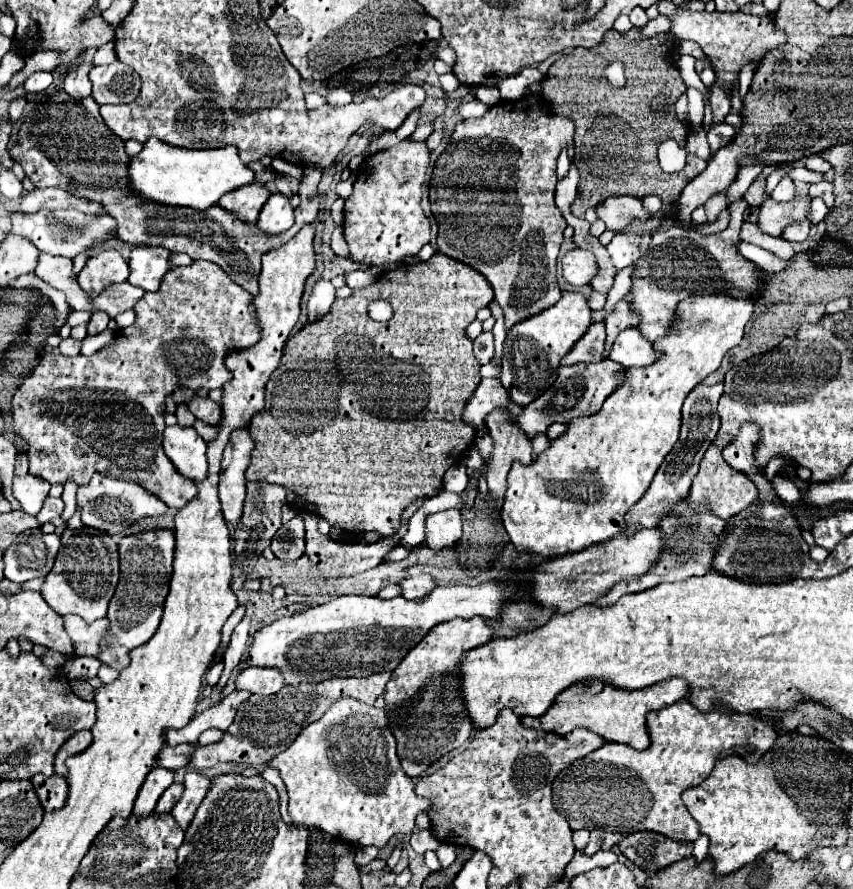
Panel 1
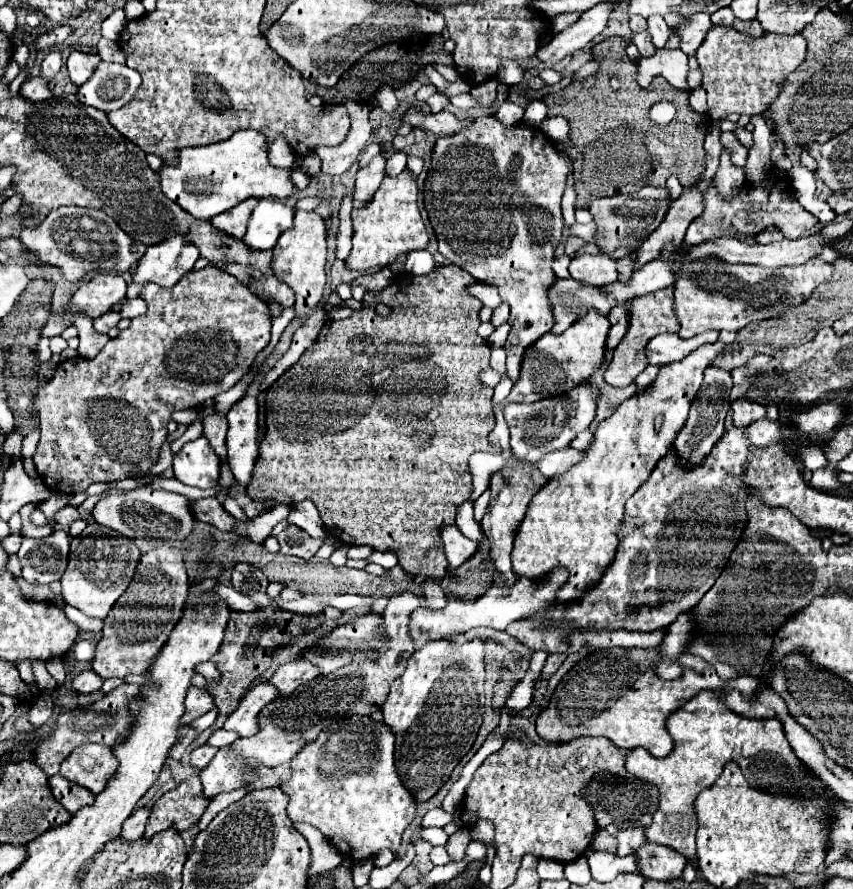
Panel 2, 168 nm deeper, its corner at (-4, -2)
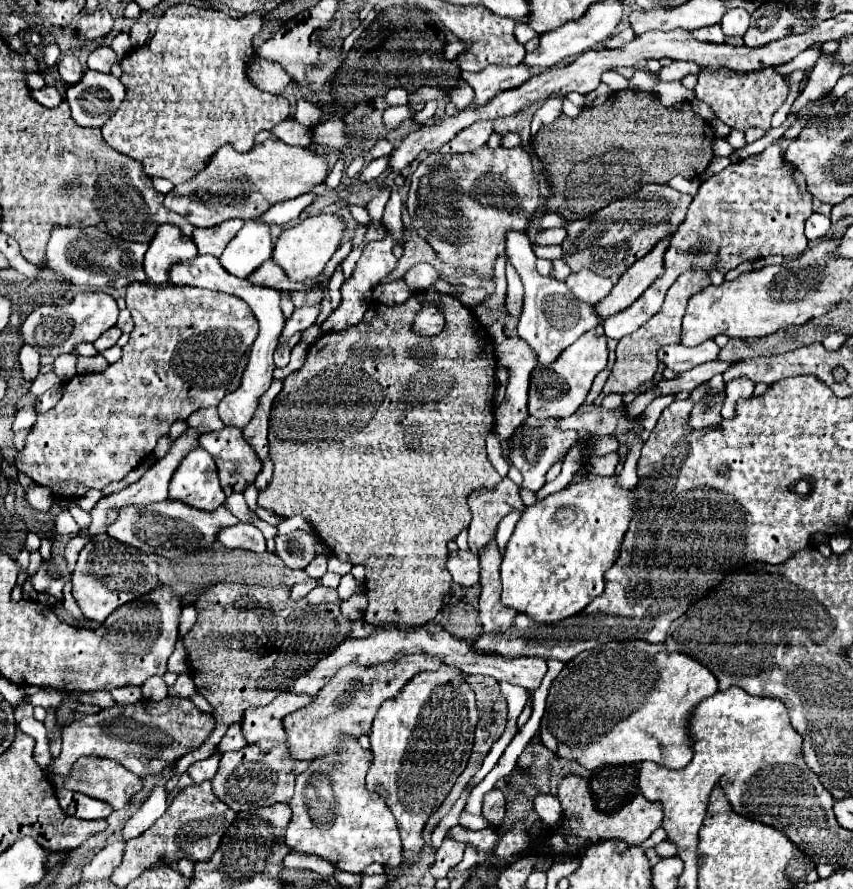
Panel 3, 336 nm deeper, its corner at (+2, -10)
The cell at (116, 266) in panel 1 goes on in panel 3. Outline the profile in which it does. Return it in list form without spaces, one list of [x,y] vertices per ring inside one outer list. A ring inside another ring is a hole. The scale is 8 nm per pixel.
[[[77,293],[67,305],[39,305],[25,319],[21,333],[25,343],[33,345],[41,355],[61,355],[71,353],[77,343],[95,341],[103,331],[117,323],[119,307],[115,299],[107,293]]]

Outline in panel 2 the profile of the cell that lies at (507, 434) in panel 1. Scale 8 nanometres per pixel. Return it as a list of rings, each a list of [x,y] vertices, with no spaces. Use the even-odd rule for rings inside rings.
[[[515,457],[509,459],[509,465],[503,469],[503,477],[495,475],[491,479],[491,501],[489,501],[489,507],[487,507],[487,513],[481,521],[481,529],[491,545],[489,549],[489,555],[495,563],[495,569],[499,571],[501,575],[501,581],[505,587],[511,587],[511,583],[517,583],[517,575],[513,573],[511,569],[511,549],[513,549],[513,533],[517,533],[517,527],[521,525],[521,519],[527,511],[527,505],[531,501],[531,497],[545,485],[545,477],[541,475],[541,471],[537,469],[537,465],[531,465],[531,463],[523,463]]]

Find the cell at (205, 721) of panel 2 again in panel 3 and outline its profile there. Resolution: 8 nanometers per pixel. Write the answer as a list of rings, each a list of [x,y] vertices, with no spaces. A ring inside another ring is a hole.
[[[163,785],[155,787],[151,797],[139,807],[137,813],[131,815],[131,819],[123,827],[123,837],[133,839],[141,835],[145,829],[149,829],[167,809],[167,789]]]

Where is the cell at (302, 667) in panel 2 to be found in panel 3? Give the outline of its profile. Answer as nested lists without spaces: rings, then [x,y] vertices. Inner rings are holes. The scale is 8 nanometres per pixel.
[[[391,625],[391,627],[381,627],[379,631],[375,631],[367,639],[351,639],[351,637],[347,637],[333,653],[329,653],[325,659],[321,659],[313,669],[309,669],[301,677],[297,677],[293,687],[289,687],[289,693],[315,695],[337,673],[337,669],[341,665],[347,665],[351,661],[359,661],[363,665],[375,665],[375,663],[383,663],[383,661],[389,661],[389,659],[399,659],[399,657],[409,655],[409,653],[419,653],[419,655],[429,655],[429,657],[443,657],[443,663],[457,665],[467,675],[471,675],[471,673],[491,675],[497,681],[507,681],[511,685],[521,685],[527,691],[533,691],[535,687],[539,687],[541,679],[543,679],[543,675],[547,671],[547,663],[543,659],[537,659],[537,657],[509,659],[509,657],[503,657],[503,655],[497,655],[497,653],[481,653],[481,651],[475,649],[473,643],[469,643],[465,639],[457,639],[445,629],[429,631],[427,625],[411,627],[411,629],[409,627],[393,627]]]

